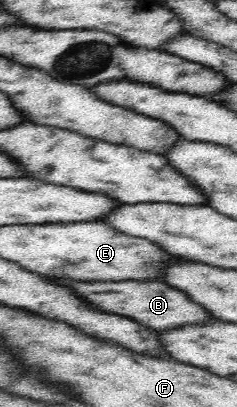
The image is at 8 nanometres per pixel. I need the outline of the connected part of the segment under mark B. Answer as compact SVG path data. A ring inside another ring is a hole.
M67 282L67 286L75 288L79 294L83 294L93 306L99 306L103 310L111 310L115 314L127 314L129 318L135 318L141 324L147 324L159 332L171 332L183 326L207 326L219 322L213 314L209 314L201 304L193 302L185 292L161 284L161 282L97 282L97 284L81 284L81 282Z

